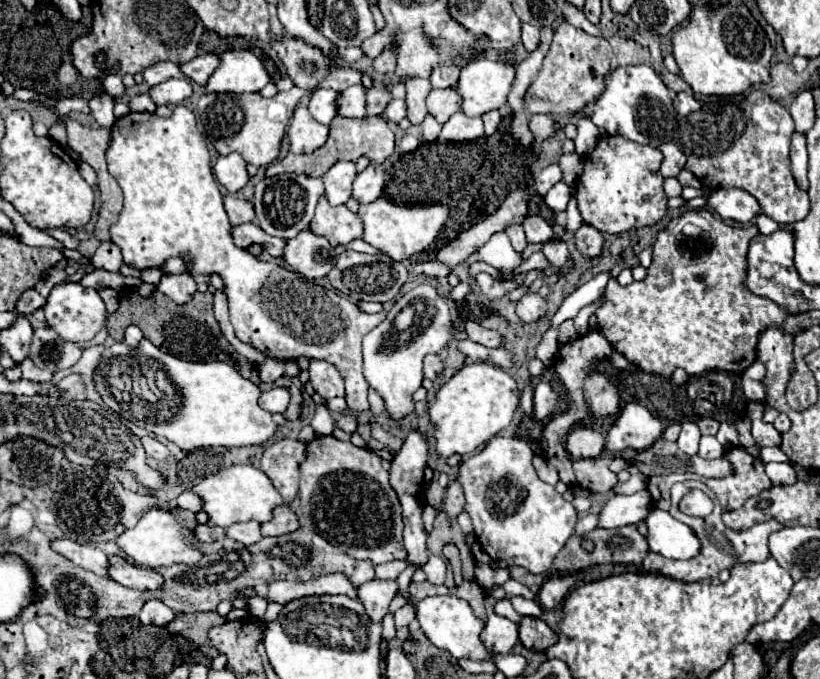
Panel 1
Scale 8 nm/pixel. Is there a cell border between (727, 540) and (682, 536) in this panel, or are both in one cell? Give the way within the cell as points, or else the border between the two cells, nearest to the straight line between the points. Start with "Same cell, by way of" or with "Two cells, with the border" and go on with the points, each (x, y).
Two cells, with the border (664, 557), (677, 560), (693, 559), (701, 549), (698, 537), (694, 535), (694, 532), (688, 526), (683, 526), (681, 521), (674, 519), (672, 511)

